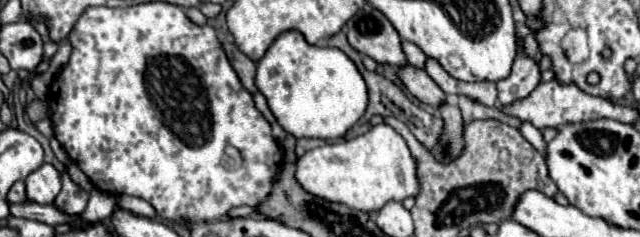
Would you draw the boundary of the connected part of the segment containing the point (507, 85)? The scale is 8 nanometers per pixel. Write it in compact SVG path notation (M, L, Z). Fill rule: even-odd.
M523 38L517 40L517 56L511 68L511 74L503 80L497 82L497 92L499 92L499 102L509 104L513 100L519 100L521 96L527 96L541 80L541 70L539 64L525 54Z

